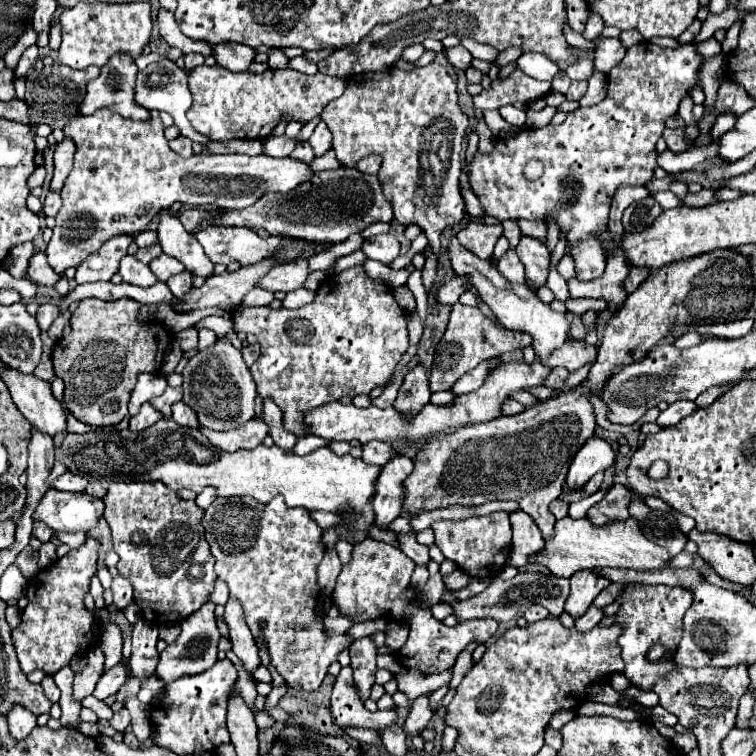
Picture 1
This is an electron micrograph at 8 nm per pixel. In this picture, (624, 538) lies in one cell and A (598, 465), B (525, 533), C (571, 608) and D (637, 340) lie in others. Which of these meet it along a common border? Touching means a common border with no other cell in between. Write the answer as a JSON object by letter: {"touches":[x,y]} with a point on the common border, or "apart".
{"A":"apart","B":{"touches":[538,553]},"C":{"touches":[583,569]},"D":{"touches":[554,531]}}

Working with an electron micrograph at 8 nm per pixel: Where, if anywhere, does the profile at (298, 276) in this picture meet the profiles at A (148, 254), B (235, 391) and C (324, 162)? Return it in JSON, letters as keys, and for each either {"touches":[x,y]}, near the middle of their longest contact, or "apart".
{"A":"apart","B":"apart","C":"apart"}

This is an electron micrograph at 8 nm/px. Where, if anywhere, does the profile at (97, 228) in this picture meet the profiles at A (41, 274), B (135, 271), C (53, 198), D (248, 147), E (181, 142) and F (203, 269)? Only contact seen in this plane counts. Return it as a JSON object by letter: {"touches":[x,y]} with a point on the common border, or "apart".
{"A":{"touches":[50,265]},"B":"apart","C":{"touches":[61,203]},"D":{"touches":[232,153]},"E":{"touches":[178,153]},"F":{"touches":[160,210]}}

